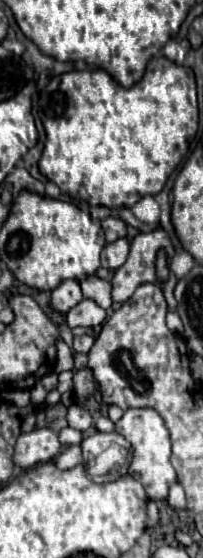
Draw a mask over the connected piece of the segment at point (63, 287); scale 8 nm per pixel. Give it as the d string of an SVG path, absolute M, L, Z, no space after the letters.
M65 280L65 282L61 282L53 290L53 294L51 294L51 306L57 312L61 312L61 314L69 312L81 300L83 300L83 294L81 294L81 288L79 288L79 282L77 280Z

